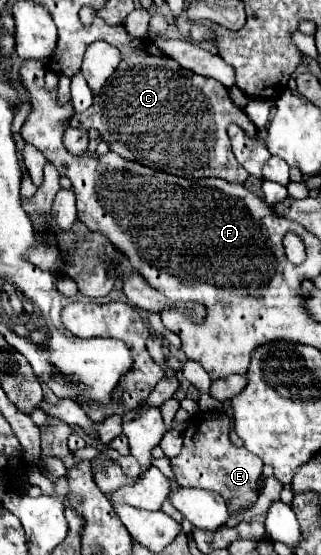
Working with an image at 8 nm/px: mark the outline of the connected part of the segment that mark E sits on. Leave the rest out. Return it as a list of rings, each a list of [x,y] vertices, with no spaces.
[[[198,413],[190,417],[184,431],[184,447],[178,457],[172,459],[172,471],[176,483],[182,487],[202,487],[216,491],[224,497],[230,515],[236,515],[248,507],[254,507],[260,493],[262,459],[250,453],[246,447],[236,447],[230,441],[230,417],[226,413]]]

